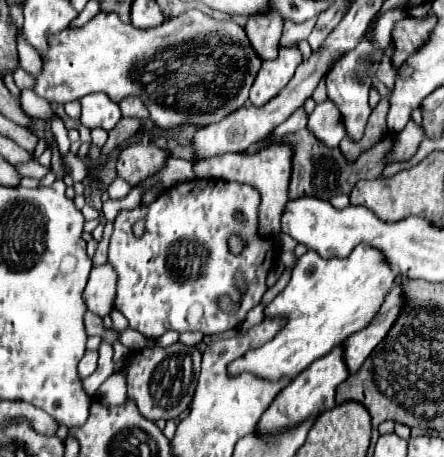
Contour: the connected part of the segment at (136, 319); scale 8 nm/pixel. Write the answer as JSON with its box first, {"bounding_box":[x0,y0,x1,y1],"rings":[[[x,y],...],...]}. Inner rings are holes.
{"bounding_box":[109,179,277,337],"rings":[[[193,179],[179,187],[165,189],[147,207],[145,203],[141,203],[133,211],[119,213],[119,217],[113,223],[115,229],[109,245],[109,263],[119,273],[115,309],[119,309],[127,317],[129,327],[143,333],[145,337],[159,337],[169,329],[179,333],[201,331],[203,335],[215,335],[237,327],[237,323],[245,319],[247,311],[261,301],[263,293],[267,291],[267,275],[277,261],[275,243],[271,239],[261,237],[257,229],[259,203],[261,203],[259,191],[251,189],[249,185],[221,179]],[[235,211],[245,213],[245,225],[235,223],[233,217]],[[139,219],[145,219],[143,237],[135,237],[131,231],[133,223]],[[231,235],[237,235],[245,243],[243,251],[237,255],[231,253],[227,243]],[[235,275],[241,275],[245,289],[239,289],[235,285]],[[219,295],[229,295],[233,301],[239,303],[239,309],[233,315],[221,311],[217,307]]]}

